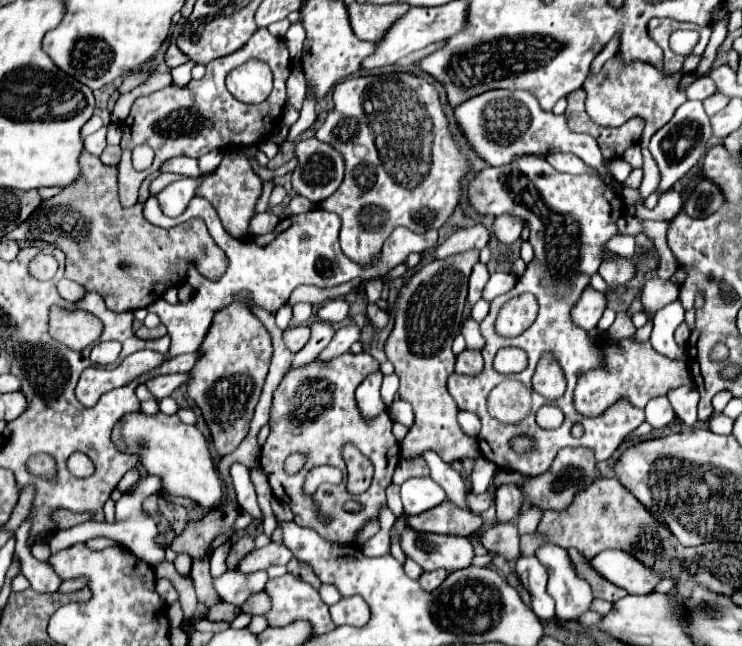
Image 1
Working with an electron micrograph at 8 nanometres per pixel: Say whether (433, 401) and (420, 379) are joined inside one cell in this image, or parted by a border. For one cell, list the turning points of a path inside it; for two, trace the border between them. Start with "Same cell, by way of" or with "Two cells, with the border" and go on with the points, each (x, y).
Same cell, by way of (424, 390)

